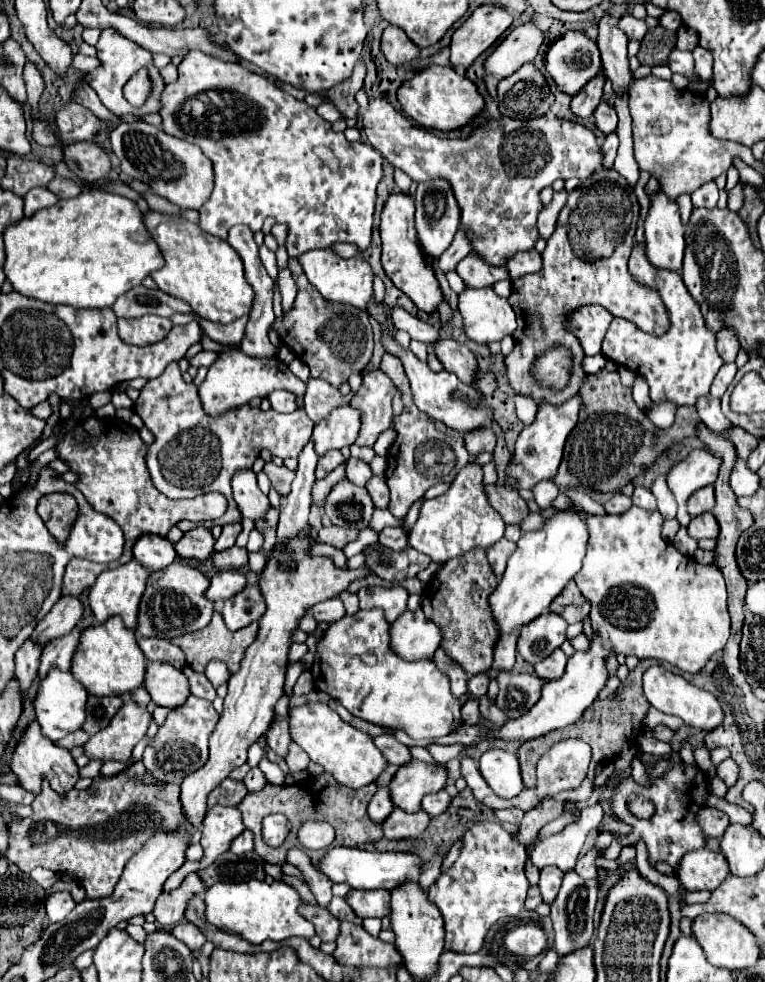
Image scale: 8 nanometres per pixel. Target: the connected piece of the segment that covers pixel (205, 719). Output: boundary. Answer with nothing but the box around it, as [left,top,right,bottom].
[143,695,219,783]

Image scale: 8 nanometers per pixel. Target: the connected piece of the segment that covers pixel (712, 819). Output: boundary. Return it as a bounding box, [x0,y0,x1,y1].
[695,807,729,839]

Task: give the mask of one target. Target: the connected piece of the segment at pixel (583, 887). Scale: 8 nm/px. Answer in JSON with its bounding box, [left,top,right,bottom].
[551,871,597,959]

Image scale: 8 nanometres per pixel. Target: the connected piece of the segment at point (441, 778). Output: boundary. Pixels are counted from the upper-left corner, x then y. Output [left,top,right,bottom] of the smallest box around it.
[389,759,447,813]

